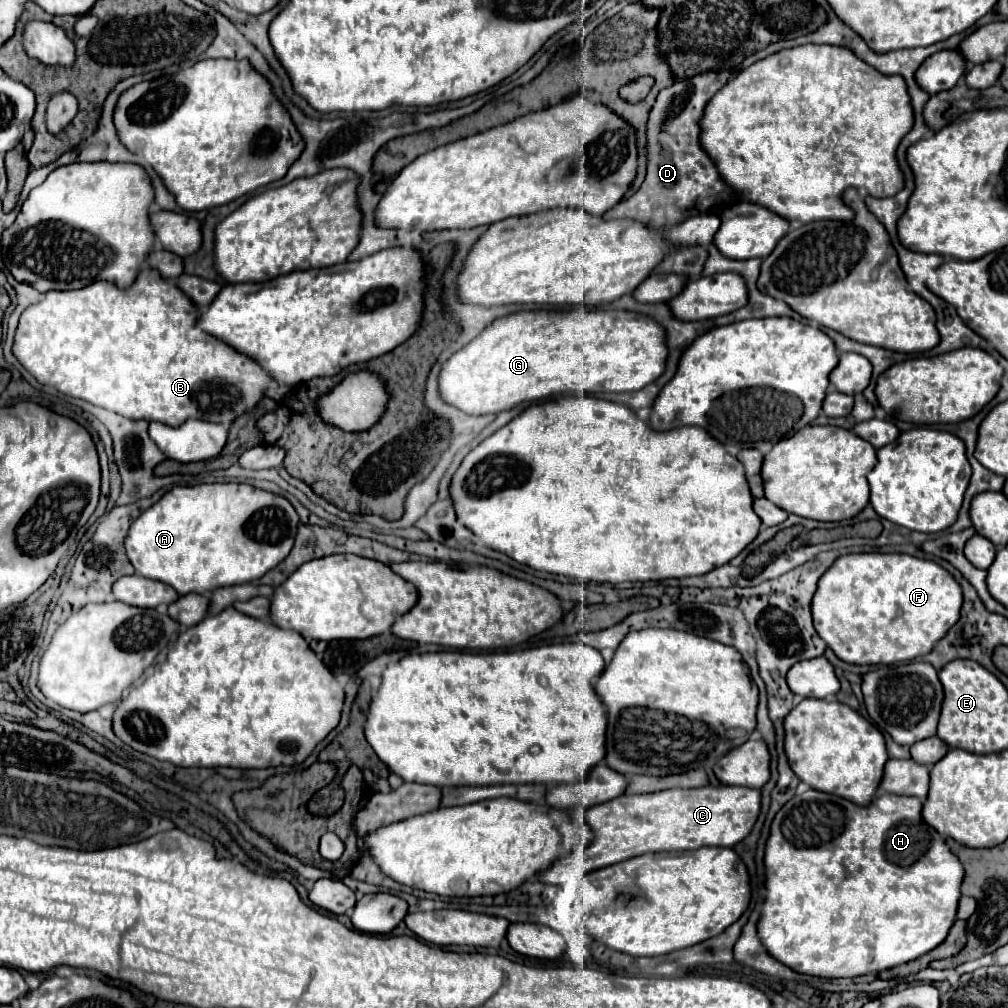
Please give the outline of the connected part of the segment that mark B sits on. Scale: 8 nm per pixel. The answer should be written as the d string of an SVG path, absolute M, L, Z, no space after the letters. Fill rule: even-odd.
M145 267L139 271L135 283L127 289L119 289L113 283L105 283L105 281L95 281L89 287L83 287L79 291L49 291L47 295L43 295L43 299L31 307L27 307L19 319L19 327L15 331L15 341L13 341L13 355L17 357L17 361L41 383L47 387L53 387L57 391L61 391L63 395L69 397L77 397L83 399L91 405L103 407L107 411L115 411L127 419L145 419L145 421L157 421L157 423L165 423L165 425L181 425L187 419L201 419L201 421L213 421L213 423L225 423L231 425L235 417L243 415L245 411L249 411L251 407L257 405L257 401L263 397L263 389L267 387L269 379L267 373L249 357L237 353L235 349L231 349L229 345L225 345L223 341L211 337L209 333L201 331L197 327L197 317L199 311L197 307L171 283L161 279L161 275L151 269Z

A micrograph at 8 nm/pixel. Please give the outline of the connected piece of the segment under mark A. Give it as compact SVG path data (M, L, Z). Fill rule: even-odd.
M251 485L173 487L135 519L125 551L139 575L171 585L179 595L207 595L219 587L259 579L279 565L293 547L299 523L285 497Z

